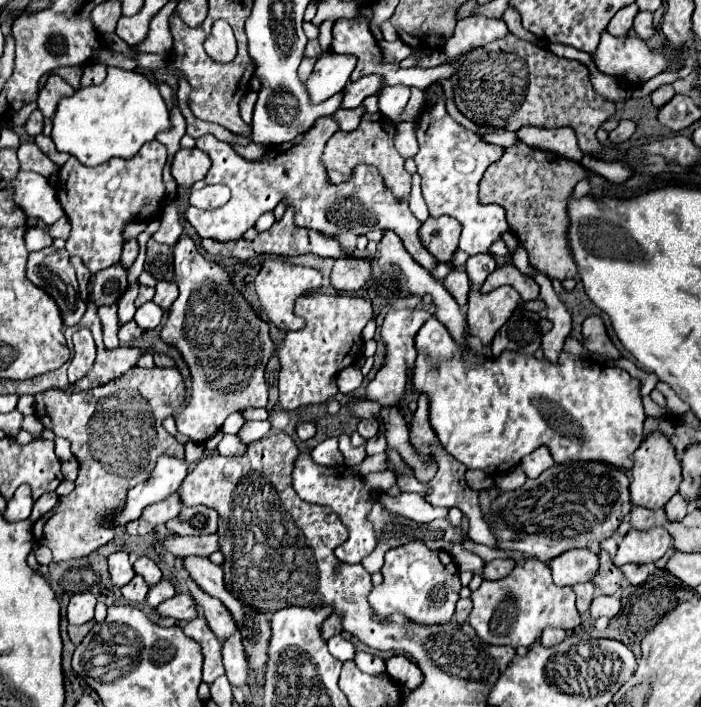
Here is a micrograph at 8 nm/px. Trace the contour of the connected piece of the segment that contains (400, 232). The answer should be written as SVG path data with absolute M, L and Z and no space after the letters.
M318 119L304 135L292 139L292 143L282 143L280 147L266 147L266 153L256 163L240 157L230 143L218 141L214 139L214 135L202 135L200 139L196 139L196 147L204 151L212 161L206 183L228 185L232 197L226 205L212 211L188 207L182 215L184 221L188 221L196 229L198 237L230 241L240 239L246 229L254 227L254 221L262 213L274 211L274 207L284 201L288 207L294 209L294 223L298 227L320 231L326 237L336 237L344 231L352 231L354 235L366 235L374 229L392 231L402 239L404 249L412 255L416 263L420 263L428 271L434 269L436 259L432 259L432 255L424 251L424 245L420 245L420 237L416 235L416 229L420 229L420 221L412 215L408 201L400 201L390 193L378 169L370 165L360 165L354 167L352 175L340 185L326 183L324 169L320 167L320 151L324 149L328 137L332 137L338 129L340 127L336 119Z

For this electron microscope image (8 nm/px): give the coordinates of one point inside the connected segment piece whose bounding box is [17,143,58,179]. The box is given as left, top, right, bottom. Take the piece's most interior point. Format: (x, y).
(30, 159)

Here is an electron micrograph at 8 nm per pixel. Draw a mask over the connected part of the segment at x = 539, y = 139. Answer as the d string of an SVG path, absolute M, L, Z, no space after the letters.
M522 127L518 133L518 139L524 141L526 145L538 147L542 151L558 153L562 157L574 159L576 163L582 161L584 153L580 151L576 143L576 135L566 129L538 129L538 127Z

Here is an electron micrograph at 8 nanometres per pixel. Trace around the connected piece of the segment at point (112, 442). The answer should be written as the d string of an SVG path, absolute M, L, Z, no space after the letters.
M136 367L104 387L80 392L48 389L34 396L35 412L44 427L50 427L58 437L68 439L70 451L80 463L74 491L58 499L50 519L44 523L44 535L36 537L40 544L52 551L56 563L86 557L112 541L114 531L100 527L100 523L96 525L96 519L100 519L104 511L120 507L126 491L138 481L148 479L160 455L184 457L184 445L162 427L164 417L180 411L184 395L186 387L178 369Z

